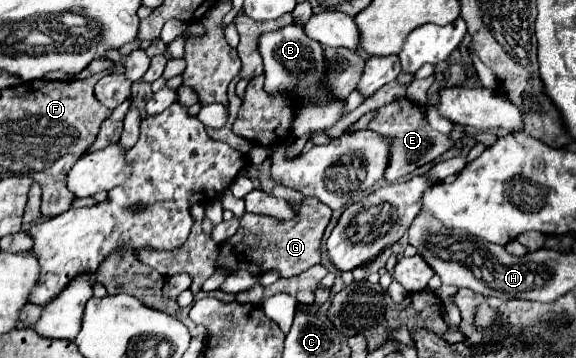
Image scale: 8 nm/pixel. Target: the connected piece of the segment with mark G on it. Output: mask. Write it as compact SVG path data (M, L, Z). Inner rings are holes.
M304 197L302 207L296 213L296 219L284 221L280 225L274 223L272 217L246 213L240 219L240 229L232 235L232 243L228 239L226 243L220 245L218 265L224 267L226 271L246 269L250 273L278 271L280 277L300 275L302 271L320 263L322 235L324 235L326 225L330 223L330 215L332 215L330 207L326 207L324 203L318 203L318 199L310 199L310 197ZM230 245L232 245L232 251L230 251Z

